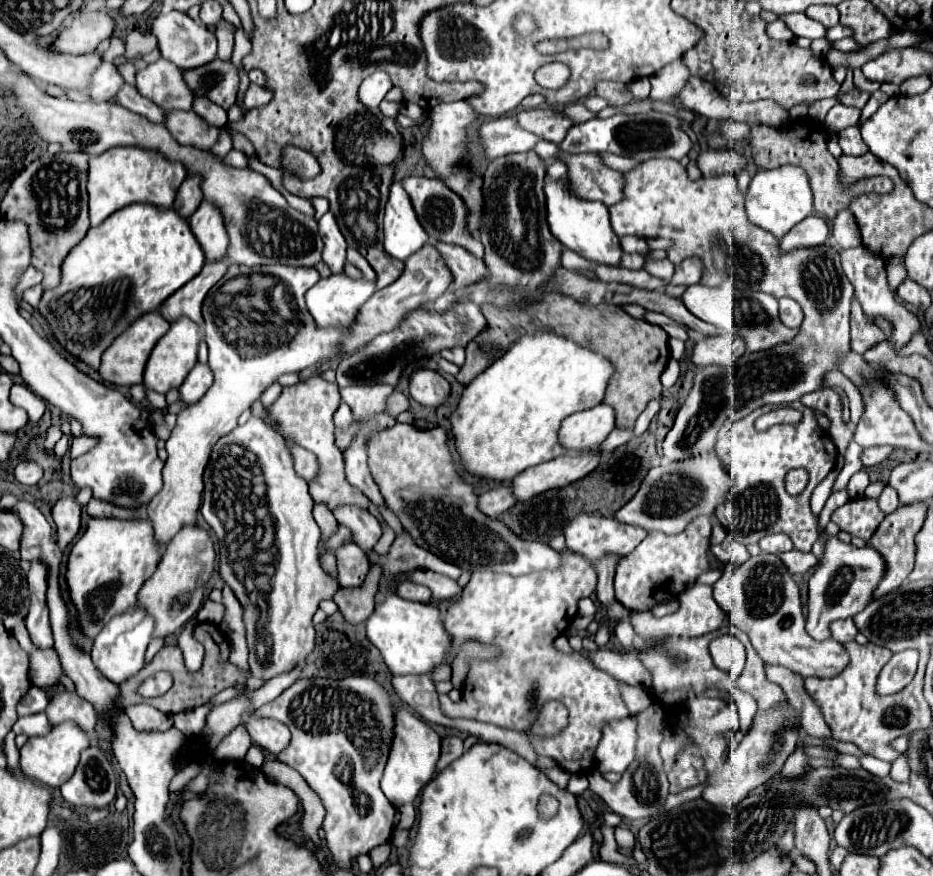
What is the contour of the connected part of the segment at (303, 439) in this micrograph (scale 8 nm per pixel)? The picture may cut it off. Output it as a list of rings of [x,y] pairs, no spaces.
[[[315,375],[307,381],[297,383],[297,385],[283,387],[279,399],[273,405],[269,405],[265,411],[267,411],[267,417],[277,425],[275,429],[279,431],[279,435],[285,441],[291,441],[291,443],[315,453],[317,463],[319,463],[319,471],[317,471],[317,477],[309,481],[309,493],[315,503],[325,501],[325,503],[329,503],[329,509],[333,509],[337,505],[347,505],[347,503],[367,509],[369,501],[365,499],[365,495],[361,495],[361,491],[357,491],[345,479],[343,453],[335,445],[333,415],[335,415],[339,403],[341,403],[341,395],[339,395],[337,383],[329,383],[321,375]]]

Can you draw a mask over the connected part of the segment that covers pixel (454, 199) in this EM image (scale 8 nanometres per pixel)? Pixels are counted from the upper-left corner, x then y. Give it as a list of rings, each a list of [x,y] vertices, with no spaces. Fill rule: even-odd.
[[[407,177],[401,183],[403,183],[405,191],[409,193],[415,213],[431,239],[461,245],[467,251],[471,251],[473,255],[483,259],[483,245],[479,241],[475,241],[475,237],[465,227],[465,215],[469,215],[469,211],[465,211],[465,201],[455,191],[451,191],[443,181],[427,179],[427,177]]]

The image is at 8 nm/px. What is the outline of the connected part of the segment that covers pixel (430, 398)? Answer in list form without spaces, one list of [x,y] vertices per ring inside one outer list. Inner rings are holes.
[[[415,369],[409,375],[411,397],[425,407],[439,407],[451,393],[449,383],[431,369]]]

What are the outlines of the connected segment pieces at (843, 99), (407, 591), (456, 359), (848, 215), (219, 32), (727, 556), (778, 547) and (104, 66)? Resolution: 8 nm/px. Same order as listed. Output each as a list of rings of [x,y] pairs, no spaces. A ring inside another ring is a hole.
[[[853,87],[849,93],[845,93],[845,95],[839,97],[839,103],[863,109],[865,103],[867,103],[867,99],[869,99],[869,93],[865,93],[865,91],[857,91],[857,87]]]
[[[401,581],[397,585],[397,595],[401,595],[403,599],[409,599],[409,601],[429,601],[431,599],[431,591],[425,587],[425,585],[417,585],[417,583],[409,583],[407,581]]]
[[[453,347],[453,349],[449,349],[449,351],[441,351],[441,357],[461,367],[463,361],[465,361],[465,349],[463,349],[463,347],[457,347],[457,349]]]
[[[841,211],[841,215],[835,217],[833,221],[833,239],[839,243],[841,249],[861,245],[861,235],[855,223],[855,217],[851,211]]]
[[[221,21],[215,29],[215,35],[217,35],[217,41],[219,41],[217,57],[219,59],[231,59],[231,53],[233,53],[233,25],[227,23],[227,21]]]
[[[727,539],[727,541],[719,543],[719,545],[713,545],[713,547],[711,547],[711,553],[713,553],[717,559],[725,561],[725,563],[741,563],[741,561],[749,559],[749,553],[747,553],[745,545],[737,543],[737,541],[733,541],[733,539]]]
[[[775,533],[775,535],[767,535],[765,539],[761,539],[759,547],[765,553],[785,553],[785,551],[793,549],[793,543],[791,543],[791,539],[787,535]]]
[[[103,61],[99,65],[99,69],[93,73],[93,81],[87,89],[87,95],[91,95],[93,101],[109,101],[113,95],[117,95],[117,91],[121,89],[123,77],[119,75],[117,67],[113,63]]]

